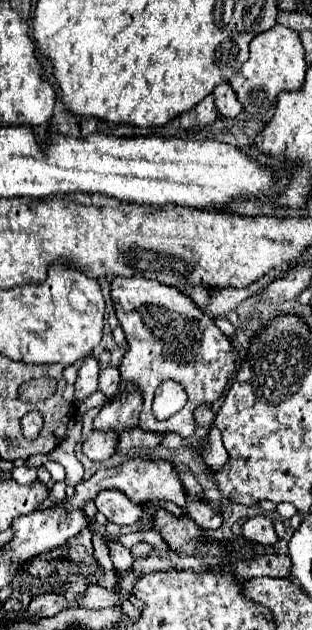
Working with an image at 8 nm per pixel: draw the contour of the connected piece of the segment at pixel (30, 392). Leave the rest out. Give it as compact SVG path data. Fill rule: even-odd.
M40 378L40 380L30 380L30 382L22 384L18 394L20 394L20 398L24 398L24 402L36 404L36 402L50 398L54 394L54 390L56 390L56 380Z

